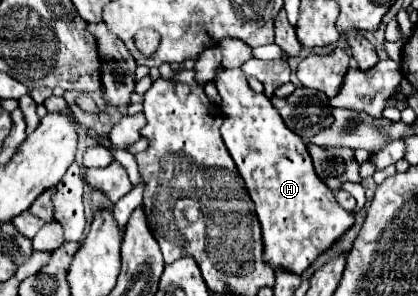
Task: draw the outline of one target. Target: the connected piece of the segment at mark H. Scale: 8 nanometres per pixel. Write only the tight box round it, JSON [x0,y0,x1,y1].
[214,68,354,274]

